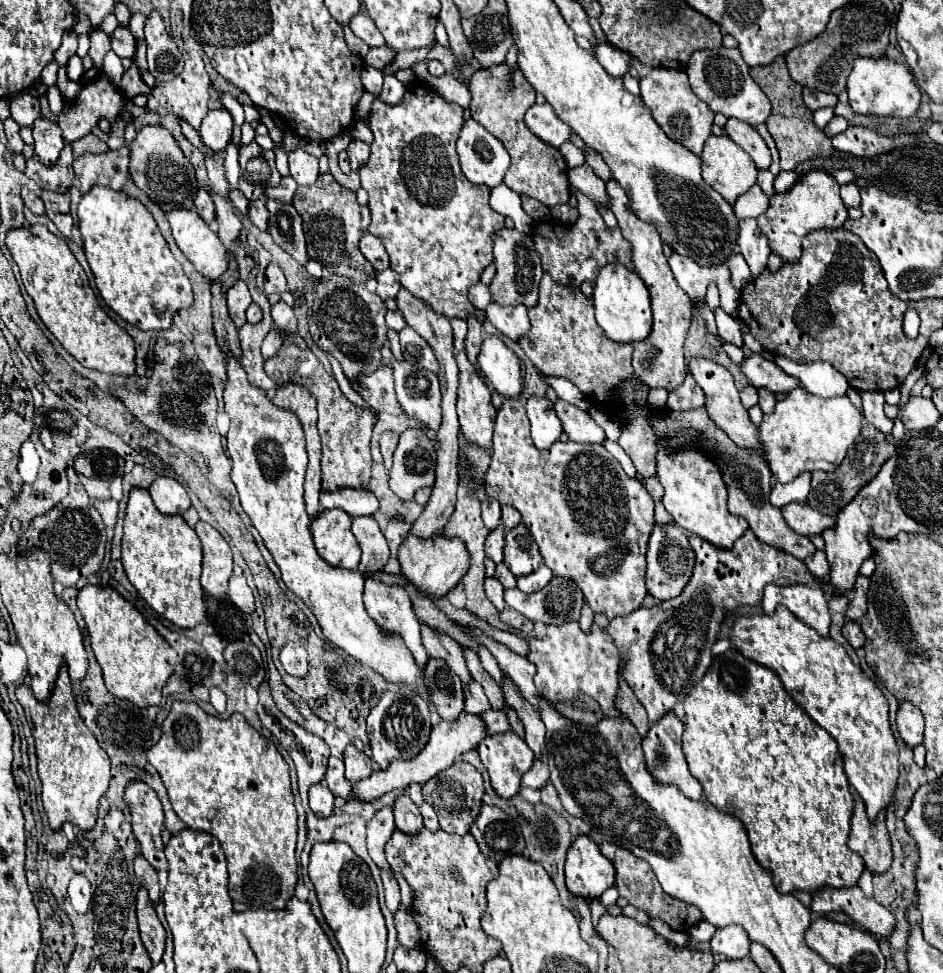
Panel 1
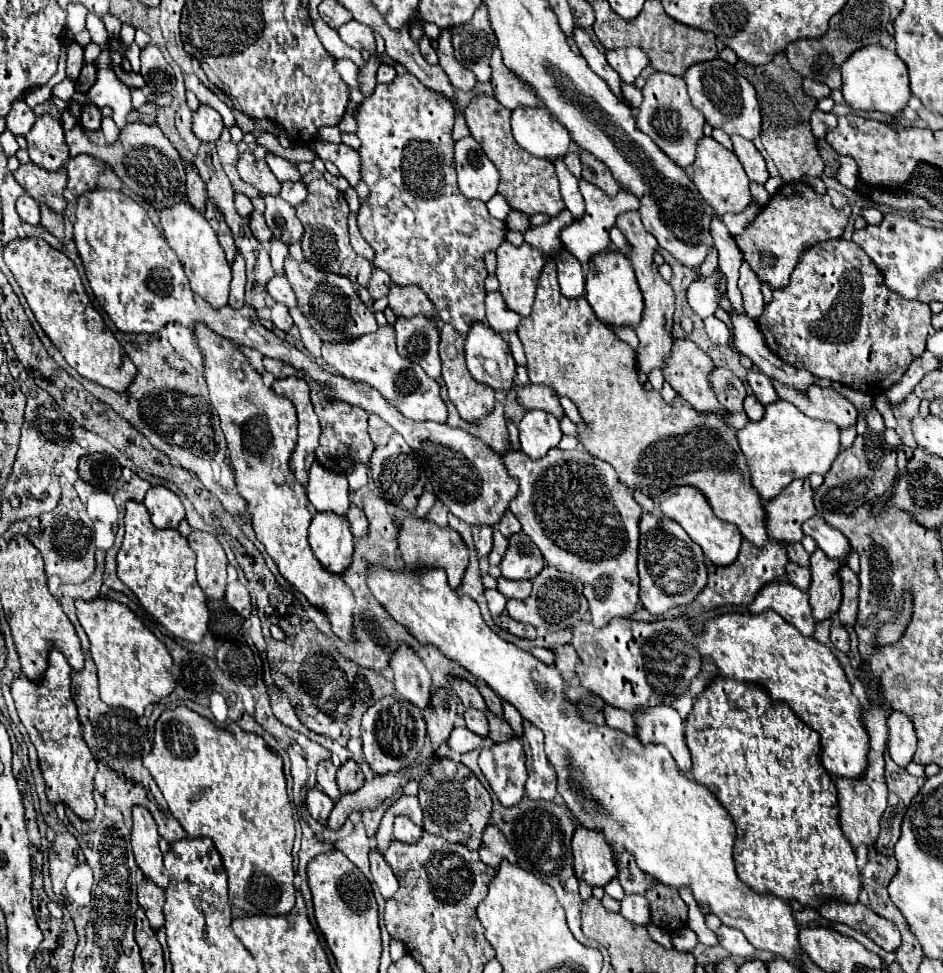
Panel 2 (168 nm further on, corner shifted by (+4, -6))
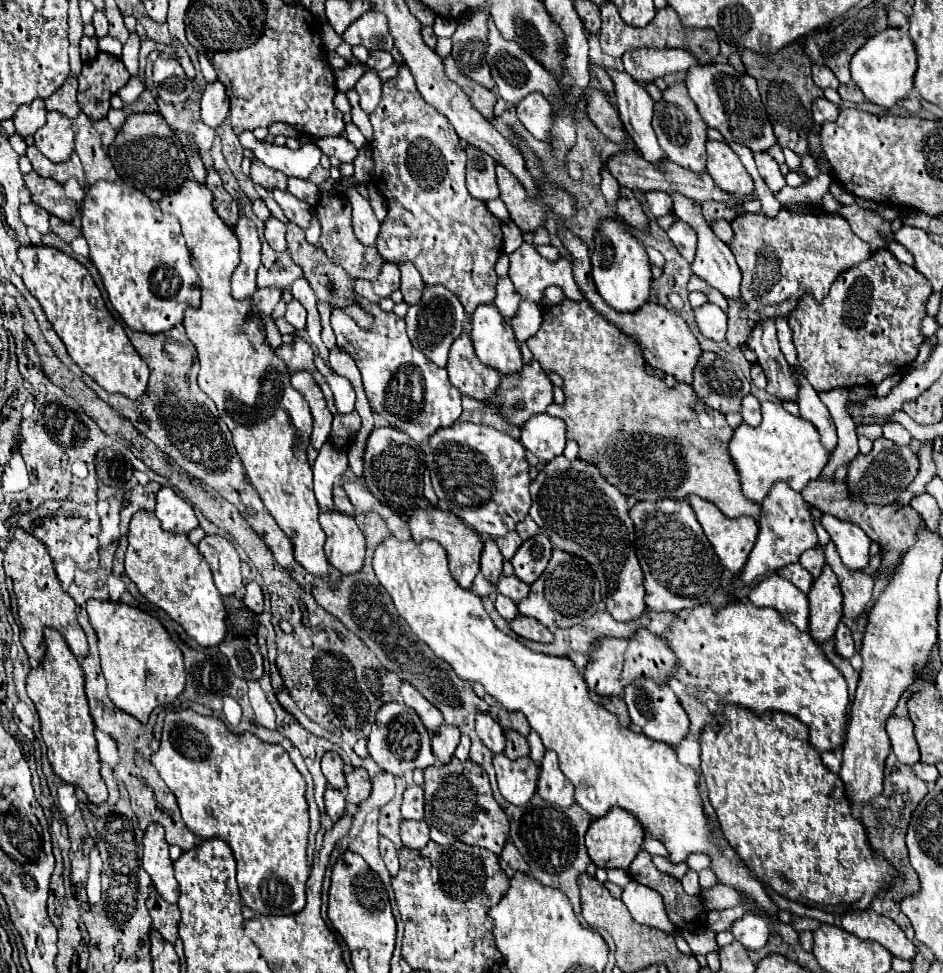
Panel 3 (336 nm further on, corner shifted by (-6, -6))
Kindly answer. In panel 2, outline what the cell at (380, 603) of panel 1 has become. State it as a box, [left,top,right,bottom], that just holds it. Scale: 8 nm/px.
[390,645,432,709]

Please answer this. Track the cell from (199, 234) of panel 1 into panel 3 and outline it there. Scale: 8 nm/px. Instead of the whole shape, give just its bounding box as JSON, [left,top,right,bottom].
[160,181,330,579]

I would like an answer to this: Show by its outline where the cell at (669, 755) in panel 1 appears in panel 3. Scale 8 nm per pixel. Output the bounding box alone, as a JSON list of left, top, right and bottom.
[624,679,690,747]

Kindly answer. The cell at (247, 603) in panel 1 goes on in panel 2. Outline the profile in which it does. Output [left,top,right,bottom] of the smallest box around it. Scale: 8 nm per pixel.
[226,581,252,617]

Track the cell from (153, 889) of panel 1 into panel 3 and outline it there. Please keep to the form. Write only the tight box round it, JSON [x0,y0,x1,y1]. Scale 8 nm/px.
[148,889,180,943]

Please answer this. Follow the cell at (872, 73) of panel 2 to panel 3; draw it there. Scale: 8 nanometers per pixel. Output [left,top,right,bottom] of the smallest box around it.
[850,27,916,109]

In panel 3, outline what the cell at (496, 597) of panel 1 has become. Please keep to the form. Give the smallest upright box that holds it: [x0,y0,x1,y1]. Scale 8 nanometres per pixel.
[494,593,518,621]

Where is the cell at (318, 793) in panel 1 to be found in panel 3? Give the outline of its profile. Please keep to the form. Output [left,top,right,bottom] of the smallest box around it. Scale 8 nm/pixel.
[324,787,346,823]

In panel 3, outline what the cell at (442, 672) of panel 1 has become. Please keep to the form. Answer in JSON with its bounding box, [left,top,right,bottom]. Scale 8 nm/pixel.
[432,725,460,763]

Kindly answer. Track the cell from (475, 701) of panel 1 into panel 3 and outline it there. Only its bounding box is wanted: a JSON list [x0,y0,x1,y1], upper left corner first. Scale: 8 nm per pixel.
[476,713,504,753]

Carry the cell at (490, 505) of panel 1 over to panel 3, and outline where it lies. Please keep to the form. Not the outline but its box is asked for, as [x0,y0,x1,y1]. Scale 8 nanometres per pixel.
[480,539,504,583]

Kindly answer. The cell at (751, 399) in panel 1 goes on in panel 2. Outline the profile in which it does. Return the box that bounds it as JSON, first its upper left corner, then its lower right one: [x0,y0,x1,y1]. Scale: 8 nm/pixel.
[708,369,746,413]

